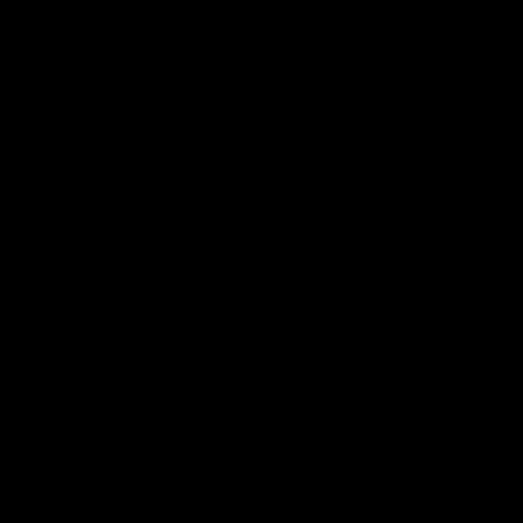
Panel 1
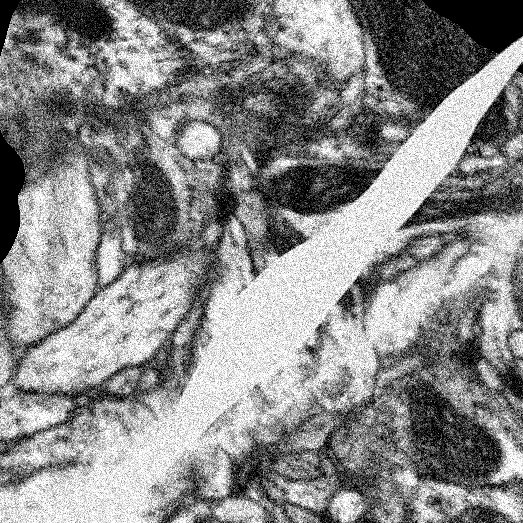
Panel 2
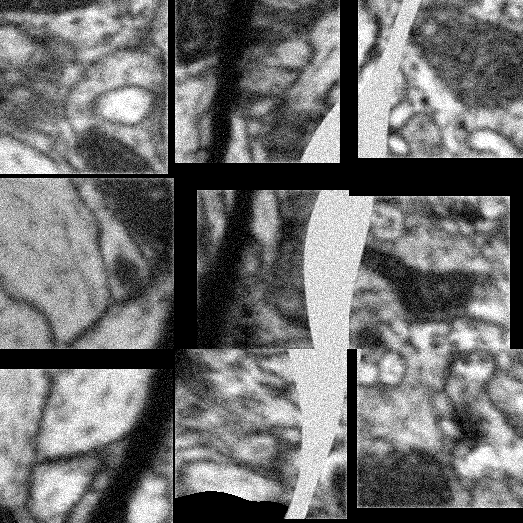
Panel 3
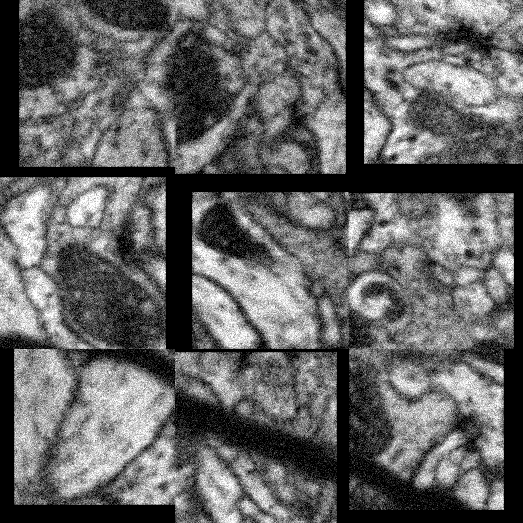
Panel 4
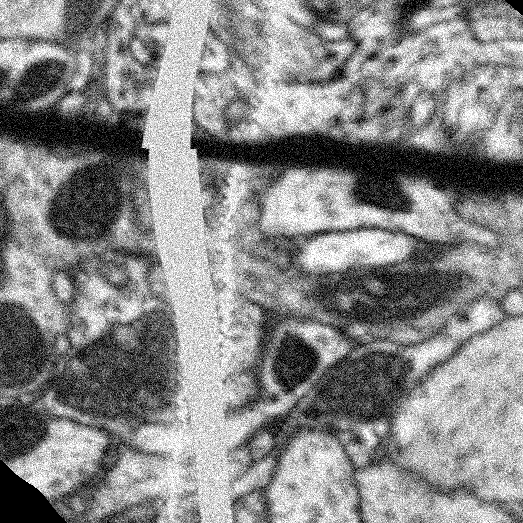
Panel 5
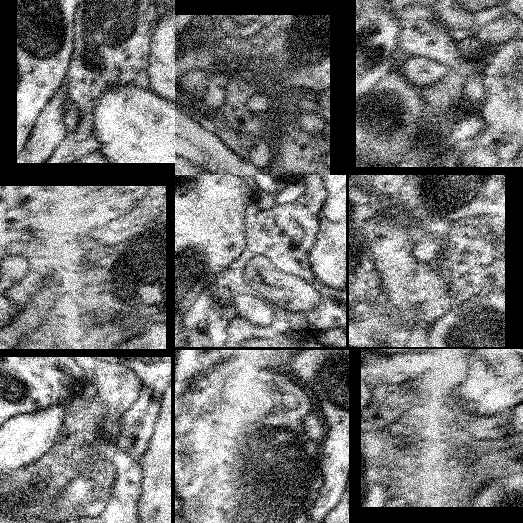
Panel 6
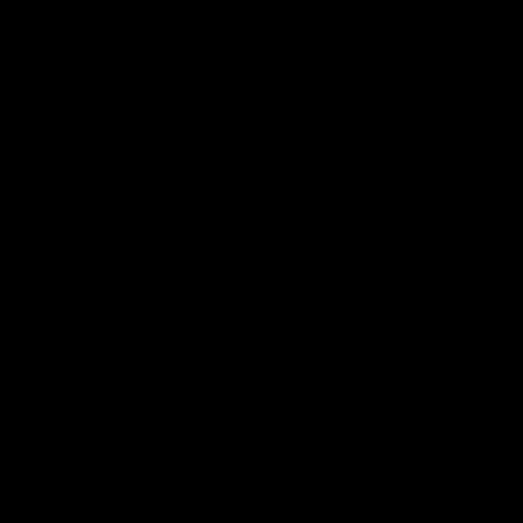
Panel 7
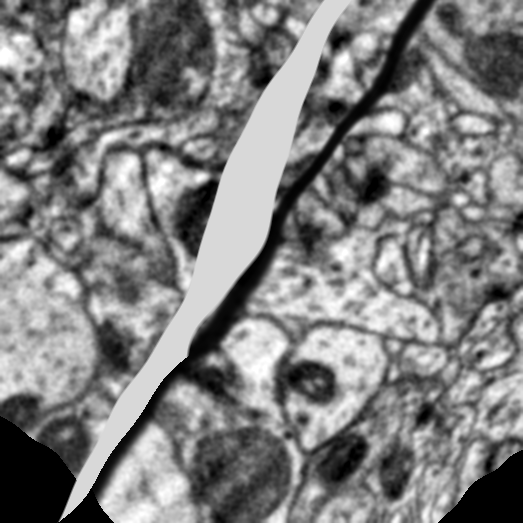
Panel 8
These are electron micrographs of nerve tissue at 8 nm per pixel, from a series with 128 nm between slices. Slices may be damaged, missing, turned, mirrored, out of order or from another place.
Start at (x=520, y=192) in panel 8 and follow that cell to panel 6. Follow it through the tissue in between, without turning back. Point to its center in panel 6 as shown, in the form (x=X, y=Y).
(x=506, y=27)

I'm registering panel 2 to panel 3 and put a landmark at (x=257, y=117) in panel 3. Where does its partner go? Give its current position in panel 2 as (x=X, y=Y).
(x=378, y=296)

